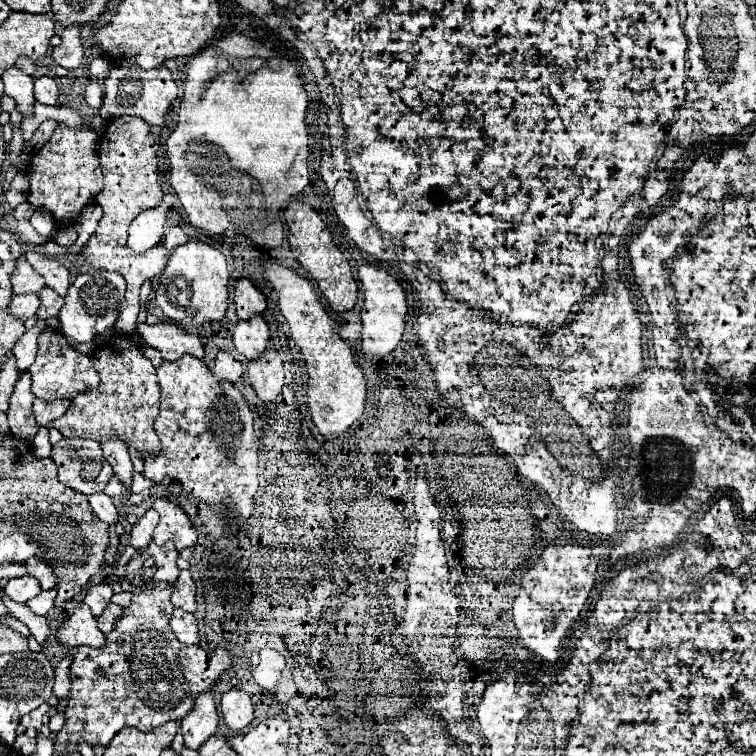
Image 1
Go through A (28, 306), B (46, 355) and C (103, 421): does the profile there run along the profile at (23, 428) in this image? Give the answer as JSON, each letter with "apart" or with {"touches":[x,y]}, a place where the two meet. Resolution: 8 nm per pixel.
{"A":"apart","B":{"touches":[30,385]},"C":"apart"}

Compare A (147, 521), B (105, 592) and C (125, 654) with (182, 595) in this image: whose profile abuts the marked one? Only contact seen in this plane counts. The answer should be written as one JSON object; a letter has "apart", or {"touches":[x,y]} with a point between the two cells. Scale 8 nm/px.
{"A":"apart","B":"apart","C":{"touches":[170,597]}}

